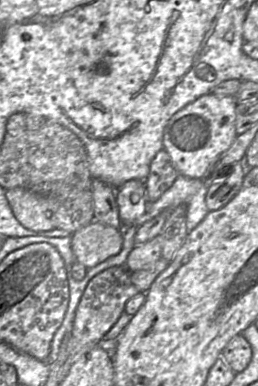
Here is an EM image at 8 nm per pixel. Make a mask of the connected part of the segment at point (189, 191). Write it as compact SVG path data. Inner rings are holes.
M179 174L173 185L157 201L147 203L146 212L138 220L138 226L164 210L173 210L180 205L186 205L186 227L189 233L209 212L206 205L208 185L205 178L190 178Z

